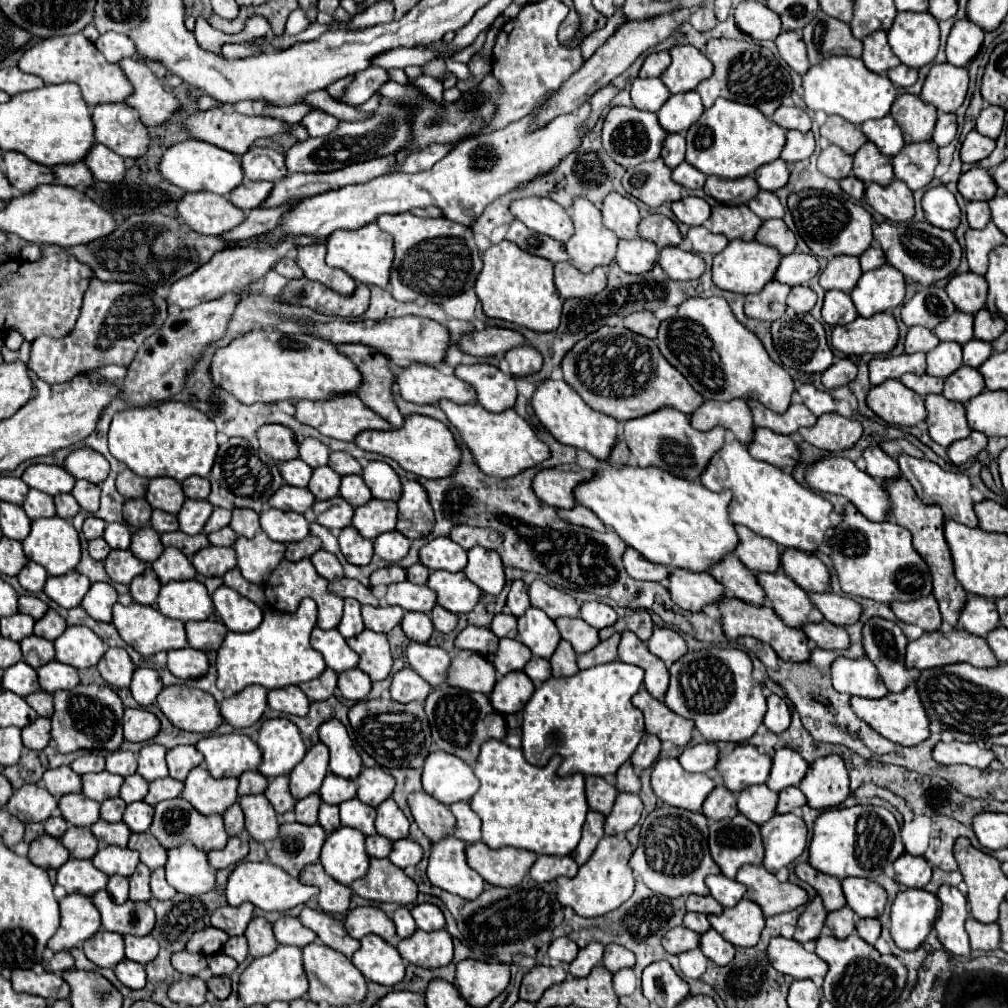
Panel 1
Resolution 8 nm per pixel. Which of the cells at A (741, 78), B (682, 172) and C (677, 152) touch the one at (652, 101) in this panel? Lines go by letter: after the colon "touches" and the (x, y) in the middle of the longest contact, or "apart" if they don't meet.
A: apart
B: apart
C: apart

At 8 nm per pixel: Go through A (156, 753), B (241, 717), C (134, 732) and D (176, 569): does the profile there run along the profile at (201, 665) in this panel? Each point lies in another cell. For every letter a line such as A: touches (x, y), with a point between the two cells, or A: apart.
A: apart
B: apart
C: apart
D: apart

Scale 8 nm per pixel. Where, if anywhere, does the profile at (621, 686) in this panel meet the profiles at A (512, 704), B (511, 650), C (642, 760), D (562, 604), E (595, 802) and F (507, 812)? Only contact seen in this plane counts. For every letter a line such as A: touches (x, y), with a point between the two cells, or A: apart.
A: touches (528, 699)
B: apart
C: touches (637, 746)
D: apart
E: touches (597, 775)
F: touches (547, 762)

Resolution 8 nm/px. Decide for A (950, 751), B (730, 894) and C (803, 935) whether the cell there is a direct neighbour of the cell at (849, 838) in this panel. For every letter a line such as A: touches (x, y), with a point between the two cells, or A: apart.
A: apart
B: apart
C: apart

